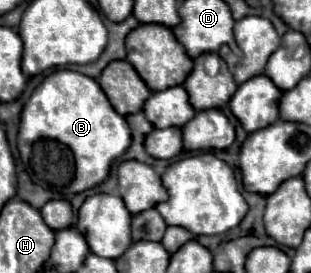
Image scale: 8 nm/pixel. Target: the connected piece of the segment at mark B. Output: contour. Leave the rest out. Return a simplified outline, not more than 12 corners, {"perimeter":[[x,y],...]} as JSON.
{"perimeter":[[55,69],[22,109],[32,181],[100,185],[130,127],[100,85]]}

